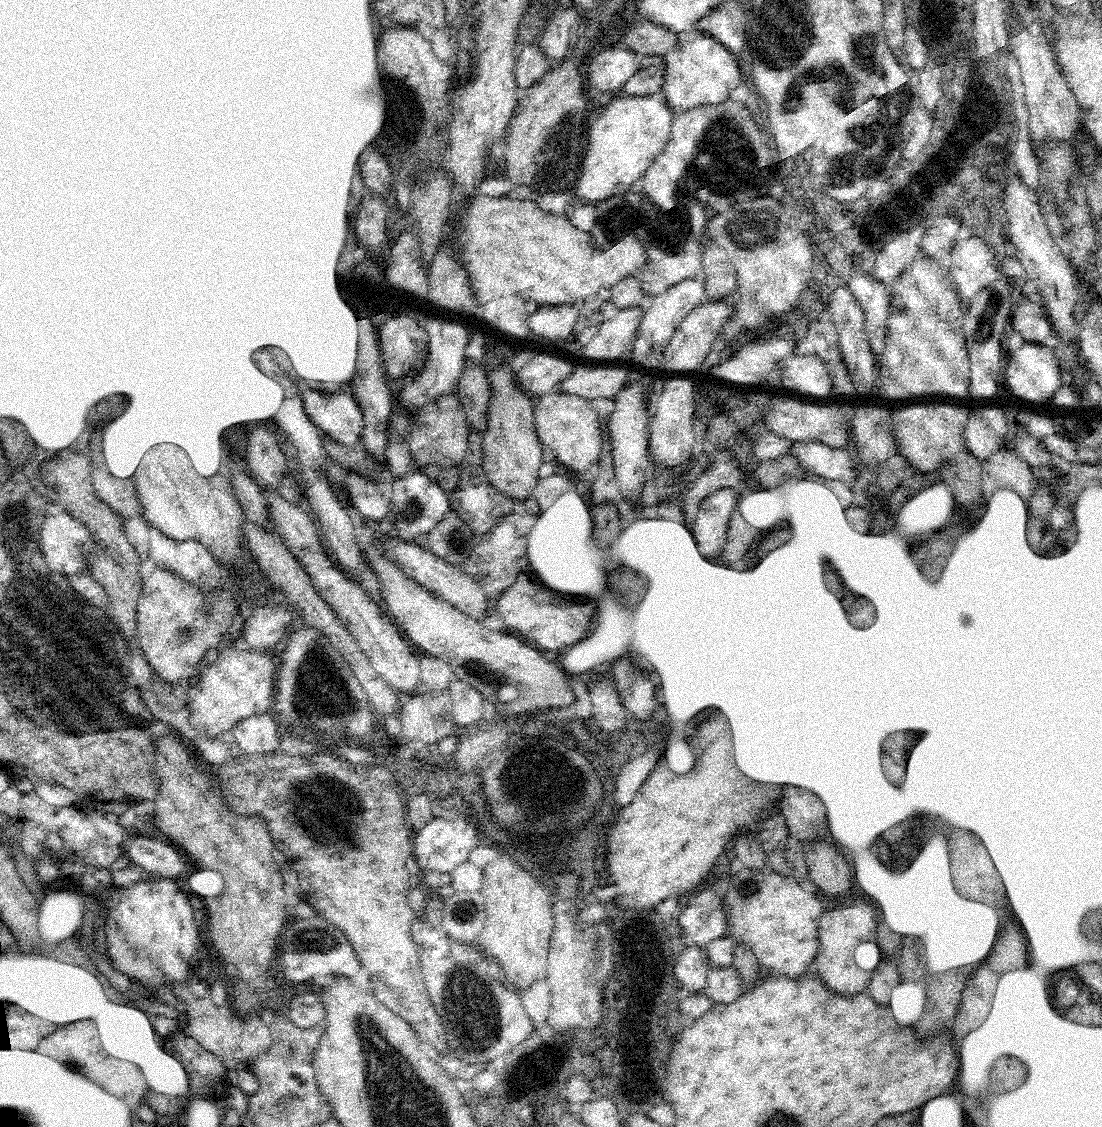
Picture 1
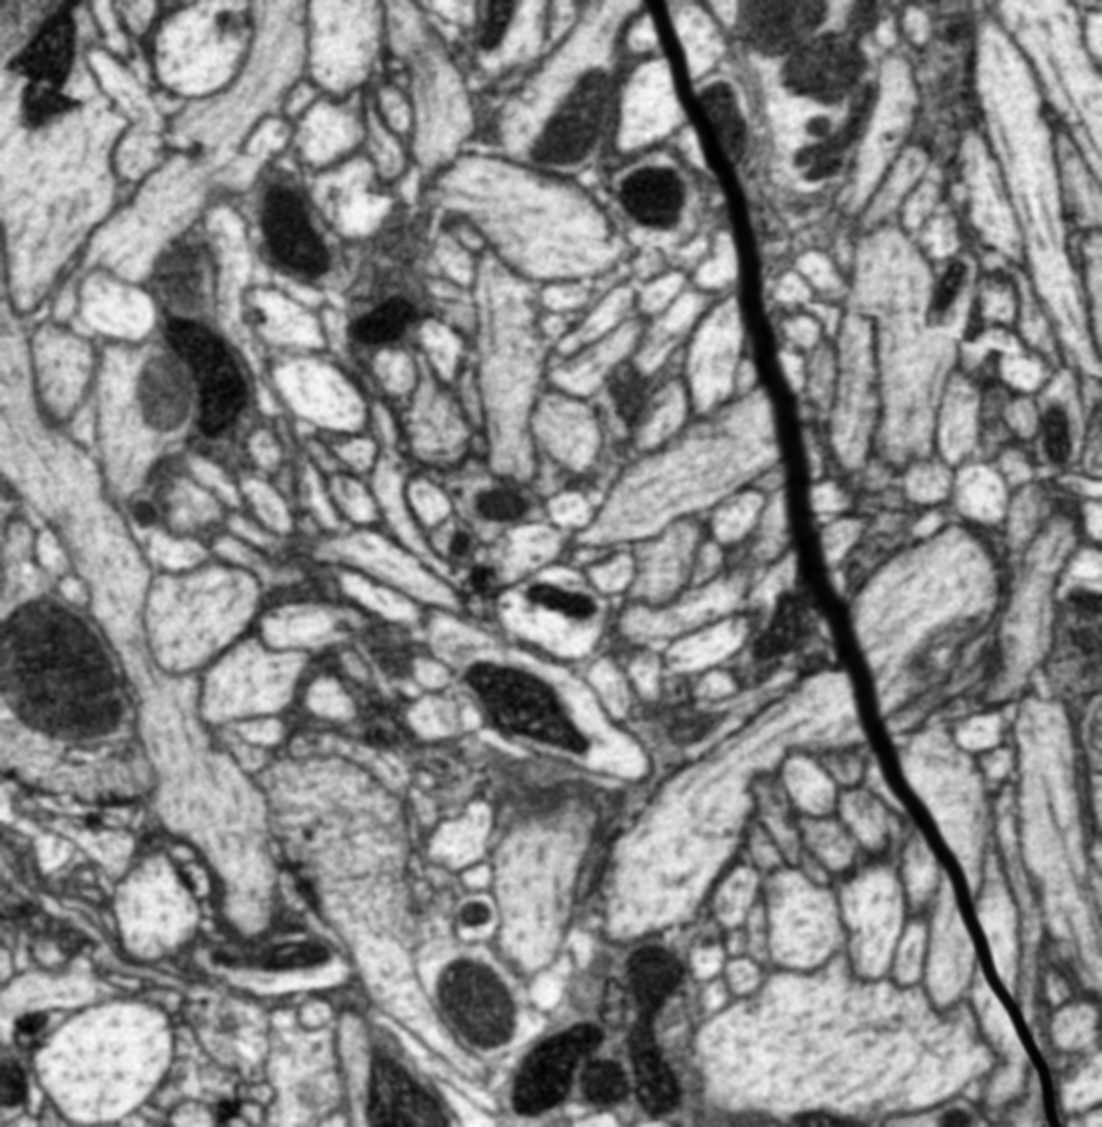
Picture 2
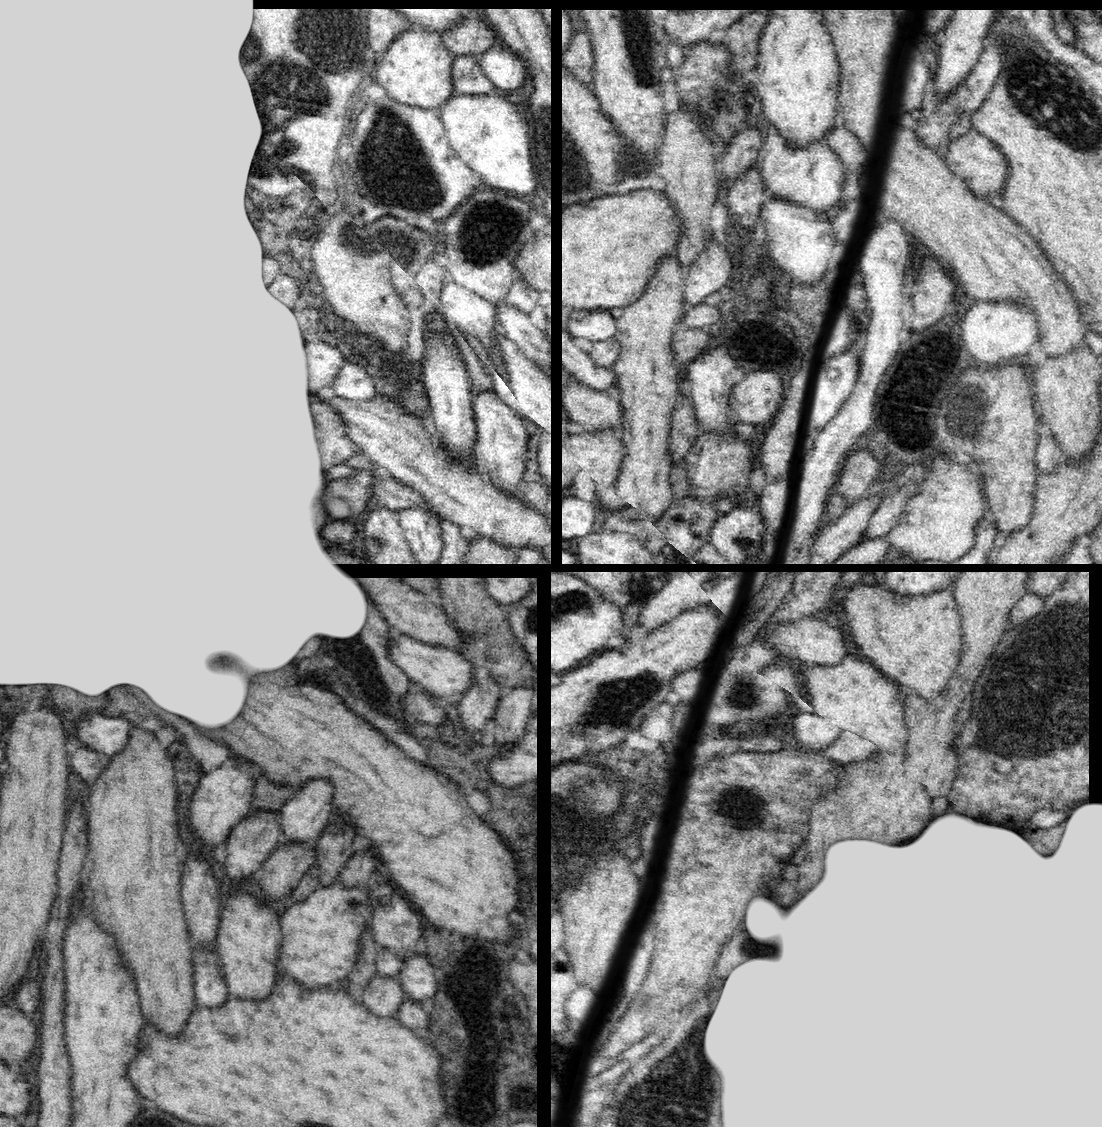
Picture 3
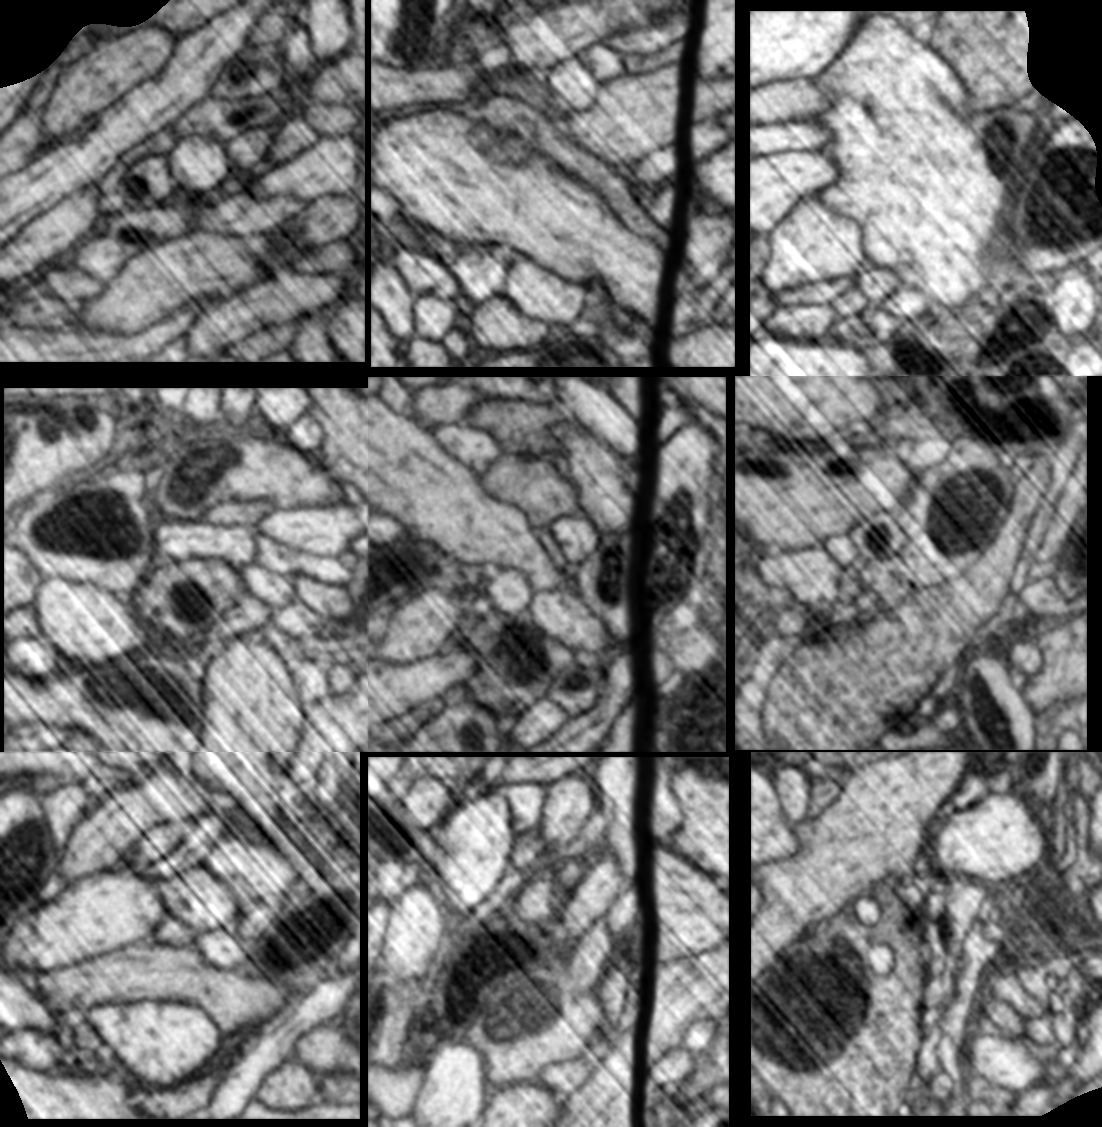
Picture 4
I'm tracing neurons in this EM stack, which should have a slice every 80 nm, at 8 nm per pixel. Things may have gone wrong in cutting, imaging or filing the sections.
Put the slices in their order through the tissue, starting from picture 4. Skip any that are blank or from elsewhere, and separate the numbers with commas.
4, 2, 3, 1

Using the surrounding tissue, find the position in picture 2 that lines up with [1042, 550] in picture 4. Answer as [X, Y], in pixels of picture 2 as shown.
[416, 1056]

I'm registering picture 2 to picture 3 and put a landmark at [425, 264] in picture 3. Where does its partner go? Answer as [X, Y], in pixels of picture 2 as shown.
[722, 231]

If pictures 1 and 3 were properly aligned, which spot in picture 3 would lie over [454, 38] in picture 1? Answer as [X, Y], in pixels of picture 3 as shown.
[661, 41]

